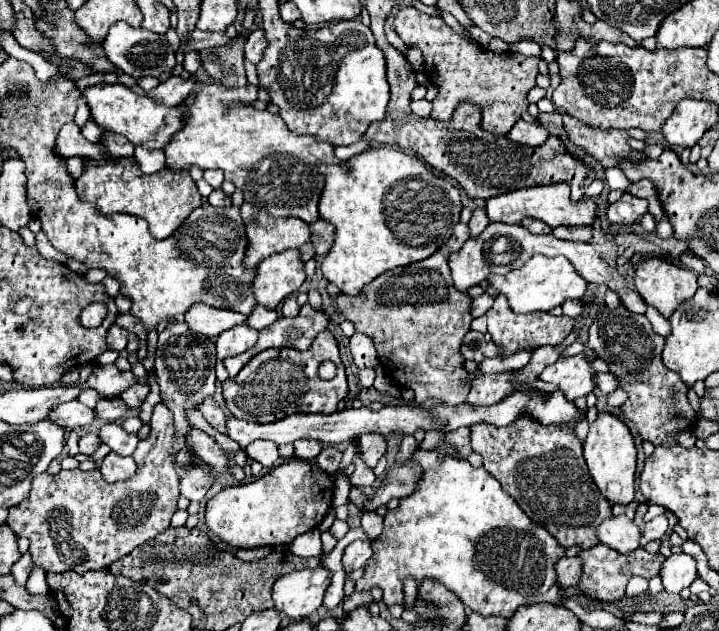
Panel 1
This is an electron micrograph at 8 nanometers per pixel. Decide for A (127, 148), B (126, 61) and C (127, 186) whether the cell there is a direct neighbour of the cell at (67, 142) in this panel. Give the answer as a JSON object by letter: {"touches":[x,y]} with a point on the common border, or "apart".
{"A":{"touches":[106,149]},"B":"apart","C":{"touches":[98,160]}}

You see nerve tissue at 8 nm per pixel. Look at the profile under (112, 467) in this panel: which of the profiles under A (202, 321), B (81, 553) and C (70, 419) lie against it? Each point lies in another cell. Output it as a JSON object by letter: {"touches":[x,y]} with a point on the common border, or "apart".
{"A":"apart","B":{"touches":[120,480]},"C":"apart"}

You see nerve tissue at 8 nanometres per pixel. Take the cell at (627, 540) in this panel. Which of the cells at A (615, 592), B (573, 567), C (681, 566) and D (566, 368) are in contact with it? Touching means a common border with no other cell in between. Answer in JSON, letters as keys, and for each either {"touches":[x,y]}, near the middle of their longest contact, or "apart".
{"A":{"touches":[617,551]},"B":"apart","C":"apart","D":"apart"}

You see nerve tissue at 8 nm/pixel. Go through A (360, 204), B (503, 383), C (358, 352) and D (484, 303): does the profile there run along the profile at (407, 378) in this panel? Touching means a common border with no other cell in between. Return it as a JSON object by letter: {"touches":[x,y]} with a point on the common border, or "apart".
{"A":{"touches":[403,266]},"B":{"touches":[467,393]},"C":{"touches":[373,343]},"D":{"touches":[469,309]}}

